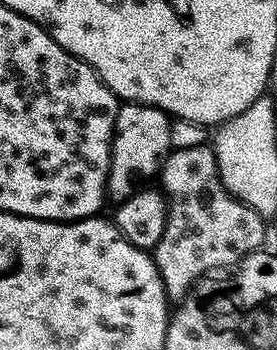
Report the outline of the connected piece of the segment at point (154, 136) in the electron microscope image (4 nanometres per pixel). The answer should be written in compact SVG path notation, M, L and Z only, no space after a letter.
M138 102L118 105L115 116L115 128L111 140L111 160L109 161L109 179L105 182L105 192L110 203L120 204L139 189L144 178L160 171L165 157L171 149L170 115L158 106L144 106Z

